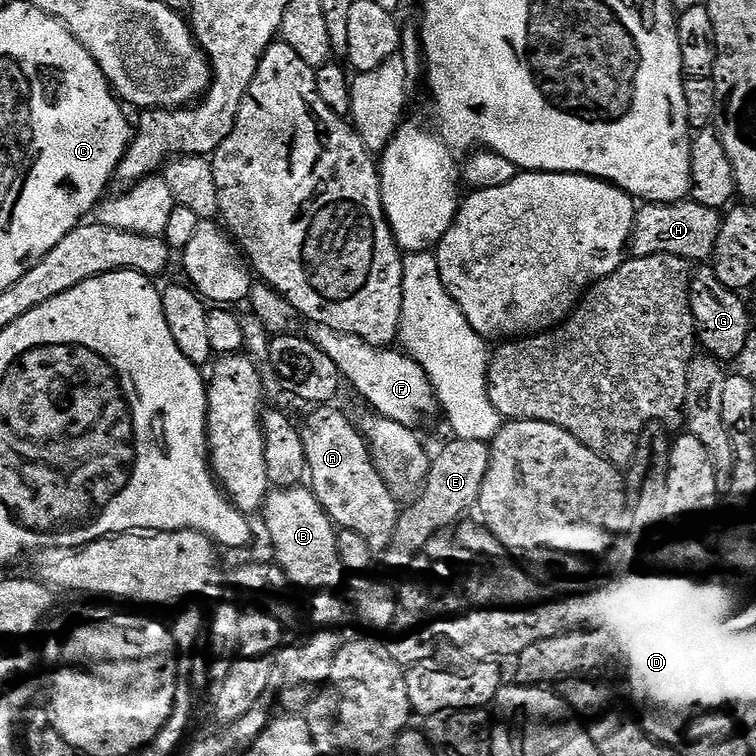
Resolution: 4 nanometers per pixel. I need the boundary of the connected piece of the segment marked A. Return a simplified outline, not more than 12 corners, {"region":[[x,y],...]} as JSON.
{"region":[[336,407],[300,428],[312,493],[373,554],[402,504]]}

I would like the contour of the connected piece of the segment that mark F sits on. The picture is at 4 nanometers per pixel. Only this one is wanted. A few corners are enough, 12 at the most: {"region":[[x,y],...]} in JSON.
{"region":[[321,324],[310,338],[378,416],[436,408],[417,360]]}

